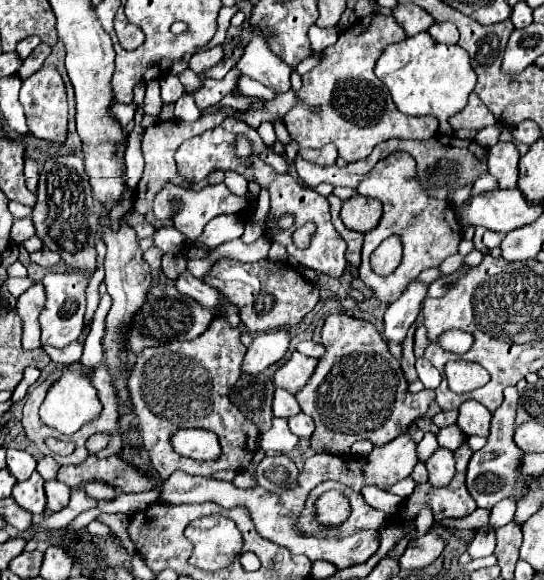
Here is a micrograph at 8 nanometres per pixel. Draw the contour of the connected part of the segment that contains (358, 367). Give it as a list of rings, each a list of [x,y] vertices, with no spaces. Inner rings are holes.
[[[329,314],[321,330],[321,344],[325,346],[325,354],[319,358],[315,374],[309,378],[307,386],[303,386],[299,394],[295,394],[301,412],[309,414],[315,422],[315,432],[311,438],[311,448],[315,452],[323,452],[325,448],[329,448],[339,456],[349,456],[349,448],[355,440],[371,440],[373,446],[383,446],[399,434],[407,432],[407,428],[417,418],[425,416],[429,404],[435,400],[435,390],[425,388],[417,394],[409,392],[401,362],[389,354],[387,342],[381,338],[371,322],[351,318],[347,314]]]

